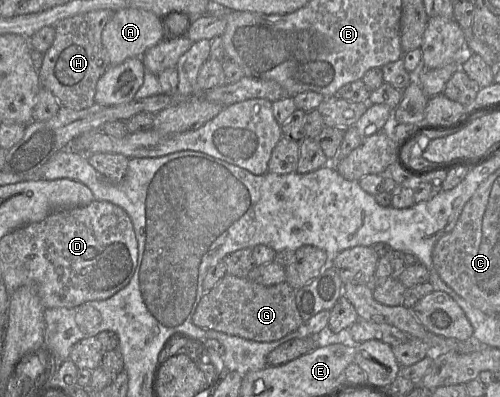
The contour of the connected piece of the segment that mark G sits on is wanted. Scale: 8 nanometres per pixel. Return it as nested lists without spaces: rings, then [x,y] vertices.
[[[226,274],[211,290],[204,292],[192,316],[194,325],[258,342],[279,340],[303,328],[304,321],[295,302],[295,290],[285,281],[265,286]]]

